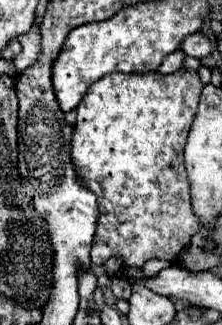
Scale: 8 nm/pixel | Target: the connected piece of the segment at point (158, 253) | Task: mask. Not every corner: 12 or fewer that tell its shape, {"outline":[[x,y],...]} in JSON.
{"outline":[[196,71],[112,73],[76,107],[92,263],[176,261],[198,233]]}

